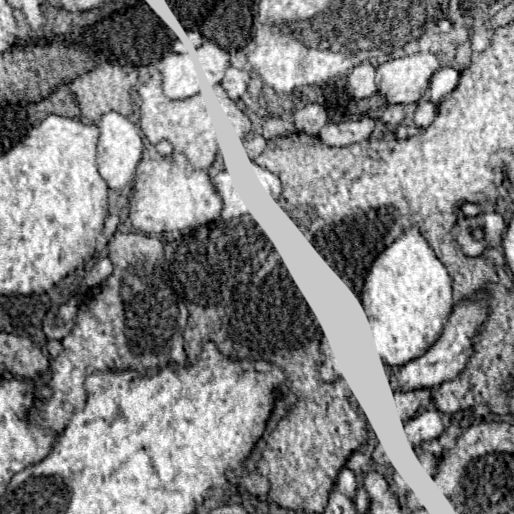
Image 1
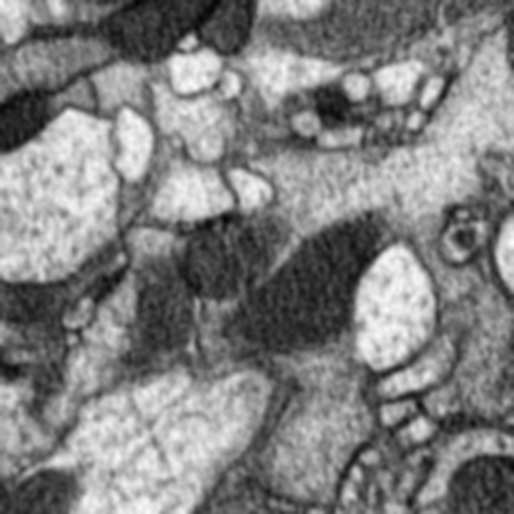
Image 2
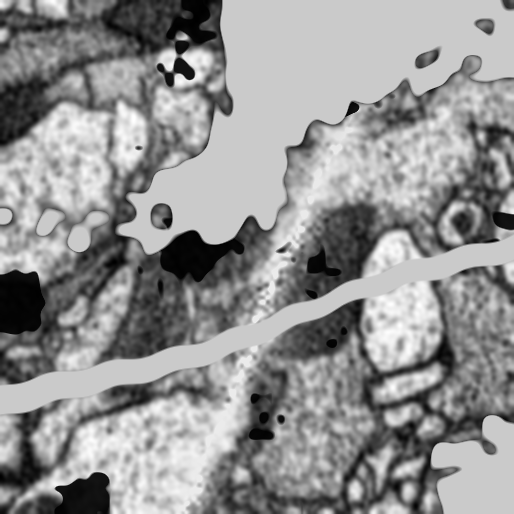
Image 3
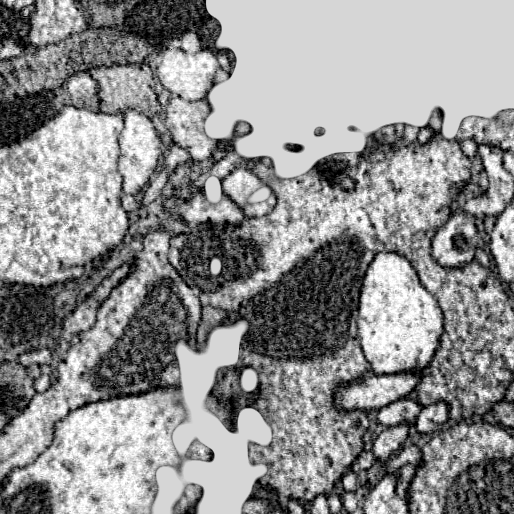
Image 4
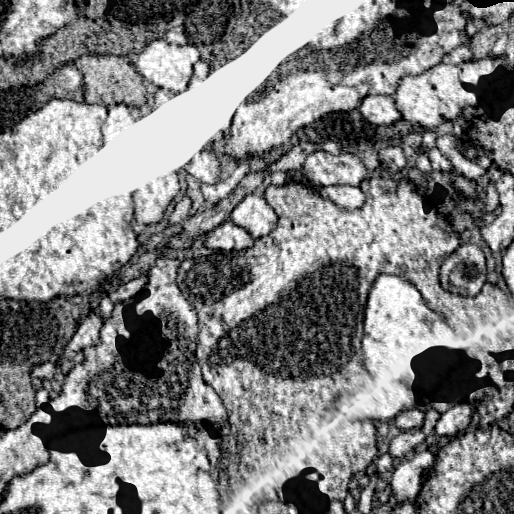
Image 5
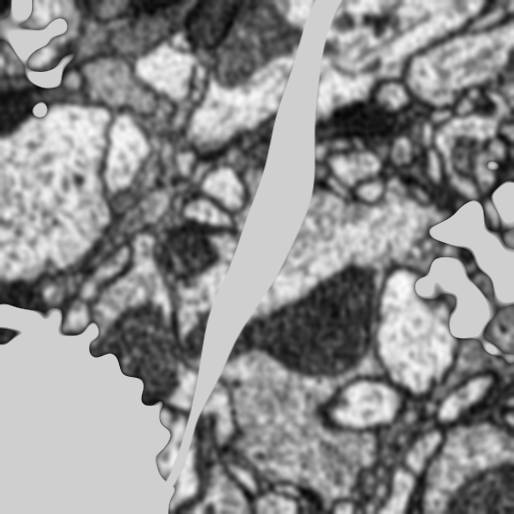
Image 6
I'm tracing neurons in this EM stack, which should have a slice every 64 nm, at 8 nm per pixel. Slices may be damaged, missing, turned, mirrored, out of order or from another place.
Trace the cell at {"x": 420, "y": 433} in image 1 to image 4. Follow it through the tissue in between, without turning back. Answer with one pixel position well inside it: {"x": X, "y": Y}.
{"x": 434, "y": 417}

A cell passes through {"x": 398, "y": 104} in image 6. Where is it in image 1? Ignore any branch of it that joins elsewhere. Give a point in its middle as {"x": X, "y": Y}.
{"x": 361, "y": 78}

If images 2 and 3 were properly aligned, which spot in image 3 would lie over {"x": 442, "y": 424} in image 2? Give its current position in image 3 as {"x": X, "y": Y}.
{"x": 447, "y": 426}

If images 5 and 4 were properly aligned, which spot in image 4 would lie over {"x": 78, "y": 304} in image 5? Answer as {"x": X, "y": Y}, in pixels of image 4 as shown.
{"x": 76, "y": 289}

